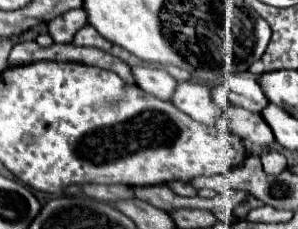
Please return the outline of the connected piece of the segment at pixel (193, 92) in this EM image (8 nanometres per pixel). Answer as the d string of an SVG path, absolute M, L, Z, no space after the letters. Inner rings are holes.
M178 82L172 104L206 126L214 126L220 116L220 110L214 108L214 102L210 100L210 88L202 82Z

